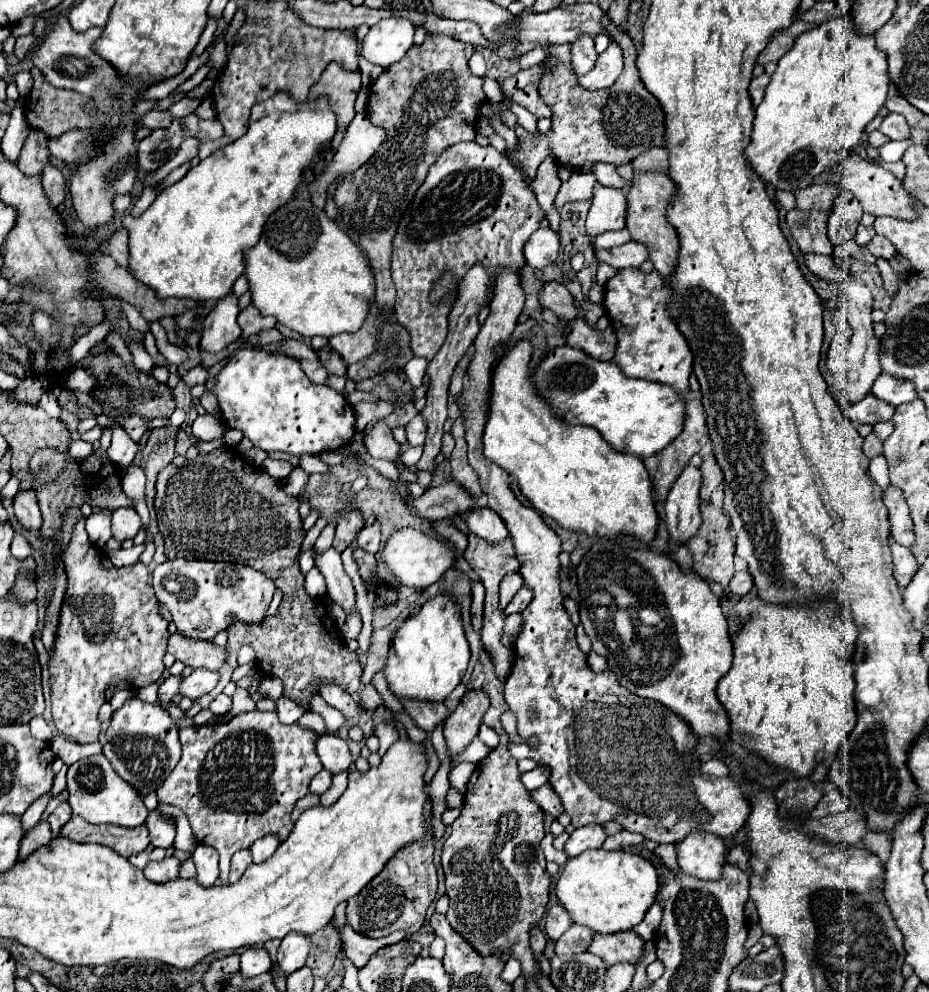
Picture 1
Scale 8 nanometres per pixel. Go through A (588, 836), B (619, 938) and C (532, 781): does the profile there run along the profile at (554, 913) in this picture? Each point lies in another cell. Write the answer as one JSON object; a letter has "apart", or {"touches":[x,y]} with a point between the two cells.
{"A":"apart","B":"apart","C":"apart"}

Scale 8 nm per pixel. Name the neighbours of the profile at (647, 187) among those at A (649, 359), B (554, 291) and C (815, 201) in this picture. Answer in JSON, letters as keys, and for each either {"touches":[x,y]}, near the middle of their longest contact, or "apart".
{"A":{"touches":[659,273]},"B":"apart","C":"apart"}

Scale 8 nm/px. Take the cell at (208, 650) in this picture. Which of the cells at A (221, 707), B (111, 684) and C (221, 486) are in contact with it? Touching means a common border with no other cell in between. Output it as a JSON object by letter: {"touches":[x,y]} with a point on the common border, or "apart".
{"A":"apart","B":{"touches":[166,643]},"C":{"touches":[226,657]}}

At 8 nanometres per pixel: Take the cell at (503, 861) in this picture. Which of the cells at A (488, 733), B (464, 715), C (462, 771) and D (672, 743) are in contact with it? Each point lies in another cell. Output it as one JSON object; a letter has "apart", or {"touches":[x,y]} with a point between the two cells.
{"A":{"touches":[495,731]},"B":{"touches":[489,703]},"C":{"touches":[468,779]},"D":{"touches":[504,697]}}

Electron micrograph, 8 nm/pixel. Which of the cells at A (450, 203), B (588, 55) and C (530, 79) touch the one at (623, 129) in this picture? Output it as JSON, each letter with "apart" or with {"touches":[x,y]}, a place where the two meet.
{"A":{"touches":[512,161]},"B":{"touches":[571,64]},"C":{"touches":[539,90]}}

